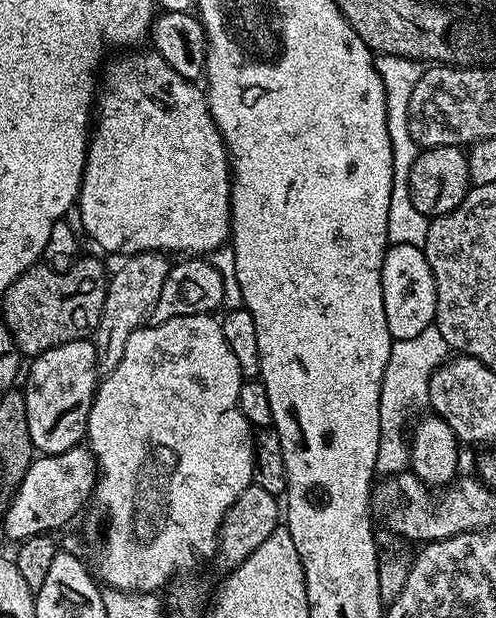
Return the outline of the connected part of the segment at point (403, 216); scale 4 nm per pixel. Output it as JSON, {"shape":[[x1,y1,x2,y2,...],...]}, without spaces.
{"shape":[[382,55,376,56,377,72,383,81,385,100,387,101,387,133,391,137,391,153,393,154,393,188,391,189,391,209,387,213,387,233,390,244,406,243,424,248,425,238,430,220,411,201,409,192,409,174,411,165,415,165,419,148,416,141,411,137,408,125,408,109,410,108,411,93,415,90,416,82,419,81,423,67,416,59,403,56]]}

